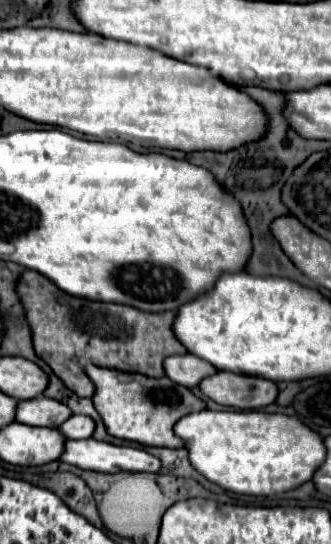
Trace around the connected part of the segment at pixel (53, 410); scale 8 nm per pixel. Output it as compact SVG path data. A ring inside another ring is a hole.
M42 394L30 400L18 400L18 406L16 406L16 420L28 426L58 428L70 416L72 412L66 404L46 398Z

